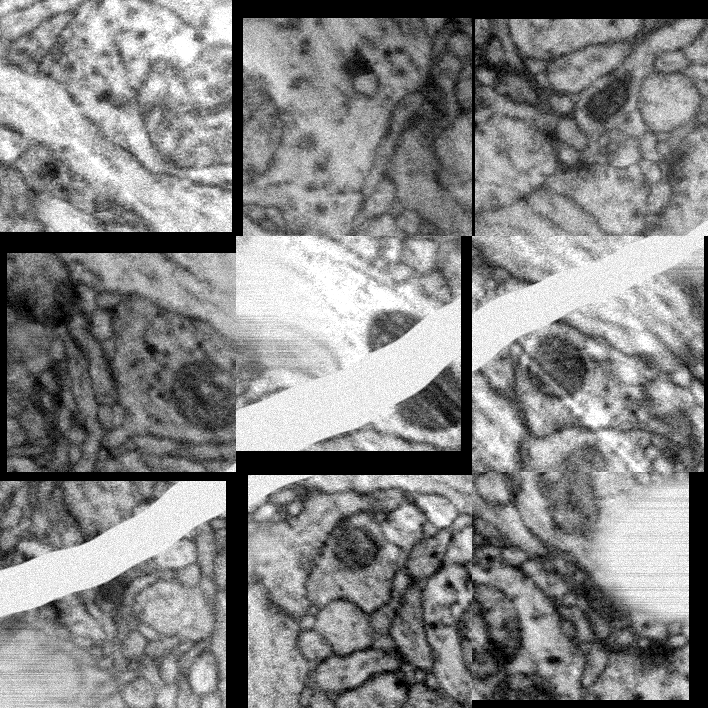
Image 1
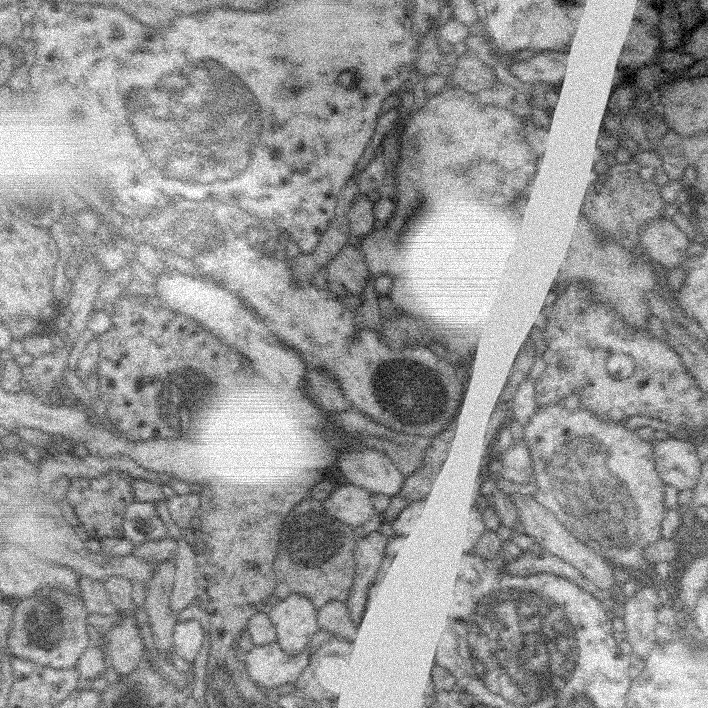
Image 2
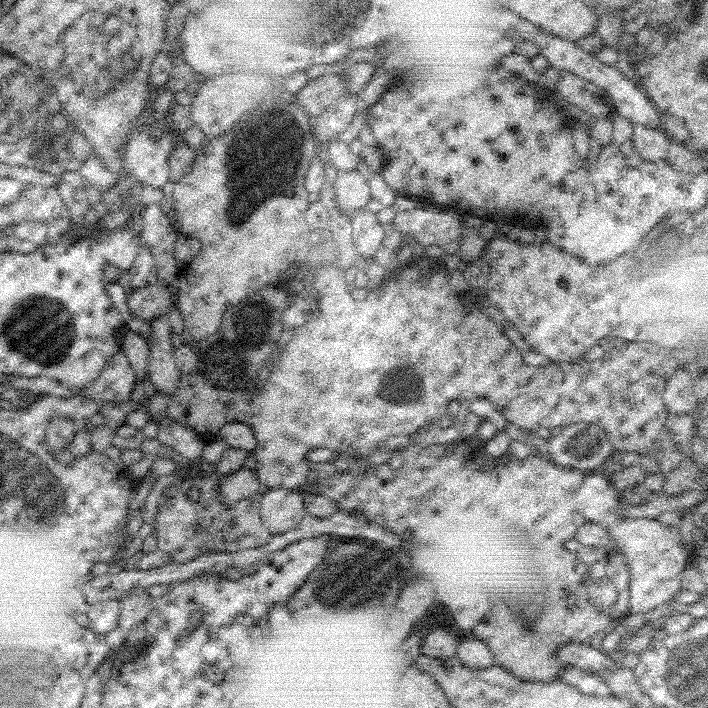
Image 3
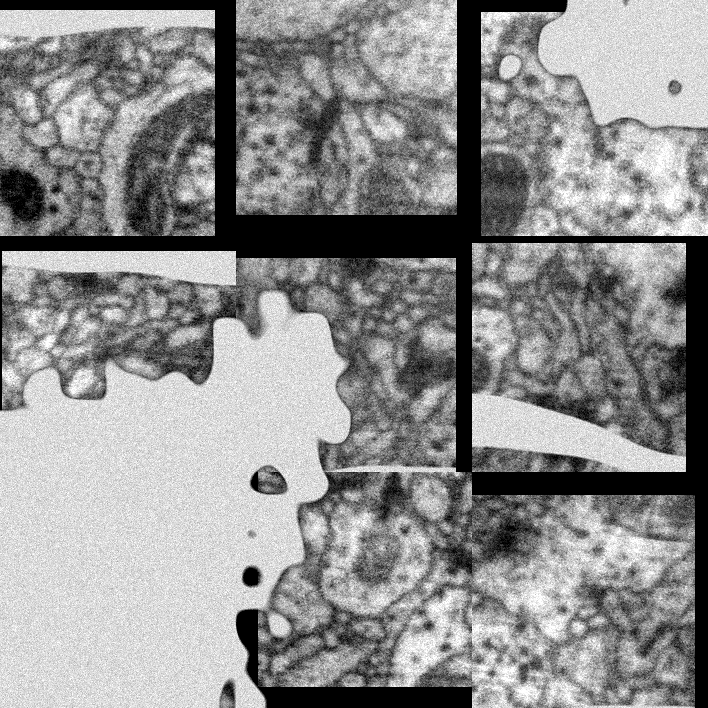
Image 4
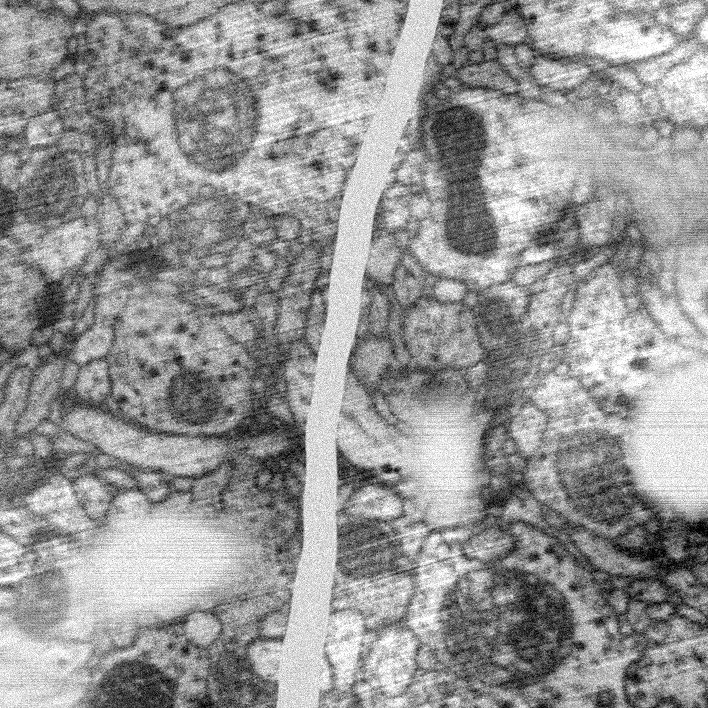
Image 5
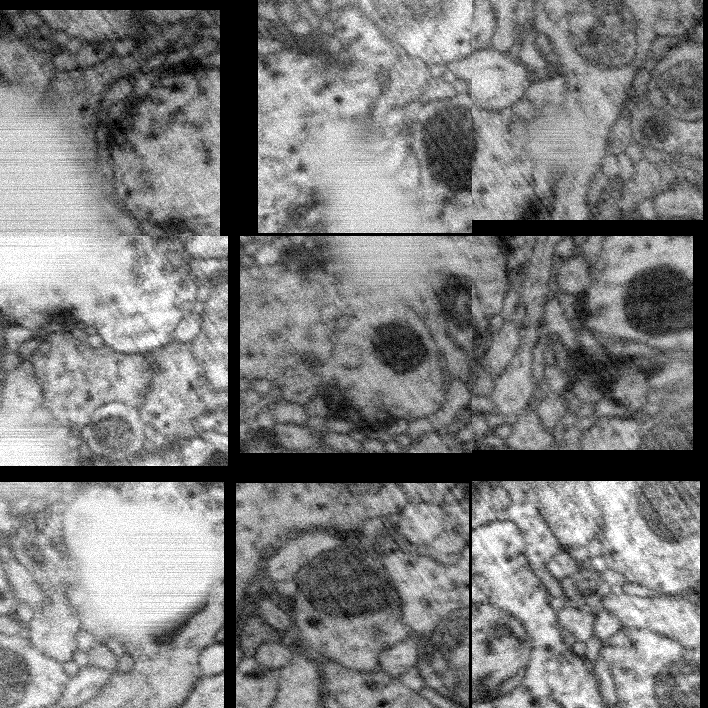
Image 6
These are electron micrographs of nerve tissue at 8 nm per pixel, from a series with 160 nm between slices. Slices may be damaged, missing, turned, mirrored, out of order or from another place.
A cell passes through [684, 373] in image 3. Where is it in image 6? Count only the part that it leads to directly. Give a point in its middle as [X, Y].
[23, 395]

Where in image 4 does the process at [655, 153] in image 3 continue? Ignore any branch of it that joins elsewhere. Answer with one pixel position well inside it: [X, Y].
[541, 571]

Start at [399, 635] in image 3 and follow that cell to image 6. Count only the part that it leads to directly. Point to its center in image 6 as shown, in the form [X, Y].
[369, 697]

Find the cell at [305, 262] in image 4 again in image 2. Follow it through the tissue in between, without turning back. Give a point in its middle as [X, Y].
[362, 223]

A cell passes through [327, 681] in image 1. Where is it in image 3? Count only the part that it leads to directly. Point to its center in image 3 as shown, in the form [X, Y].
[492, 697]

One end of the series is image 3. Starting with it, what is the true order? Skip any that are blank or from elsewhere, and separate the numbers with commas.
3, 6, 4, 5, 2, 1

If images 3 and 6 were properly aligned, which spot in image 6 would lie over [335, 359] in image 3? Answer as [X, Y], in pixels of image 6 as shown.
[376, 340]

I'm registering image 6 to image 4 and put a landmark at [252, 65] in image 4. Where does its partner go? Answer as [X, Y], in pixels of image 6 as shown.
[160, 71]

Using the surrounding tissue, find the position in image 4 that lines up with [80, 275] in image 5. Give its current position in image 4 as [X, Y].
[586, 570]

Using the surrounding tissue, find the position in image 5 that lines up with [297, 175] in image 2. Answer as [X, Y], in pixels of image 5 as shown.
[304, 164]

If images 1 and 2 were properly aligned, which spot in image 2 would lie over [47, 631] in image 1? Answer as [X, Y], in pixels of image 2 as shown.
[39, 600]

